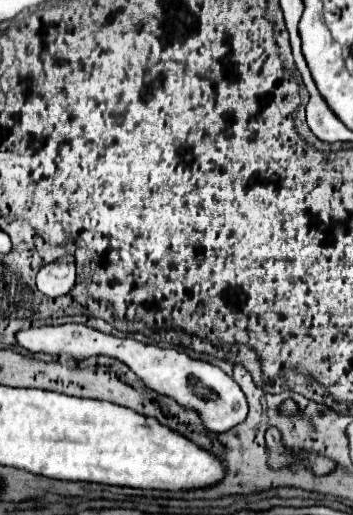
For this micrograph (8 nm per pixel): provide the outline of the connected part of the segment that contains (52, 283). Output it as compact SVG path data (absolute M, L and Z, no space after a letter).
M66 254L58 260L48 262L36 274L36 286L50 298L58 298L70 292L74 286L76 272L74 272L74 256Z

